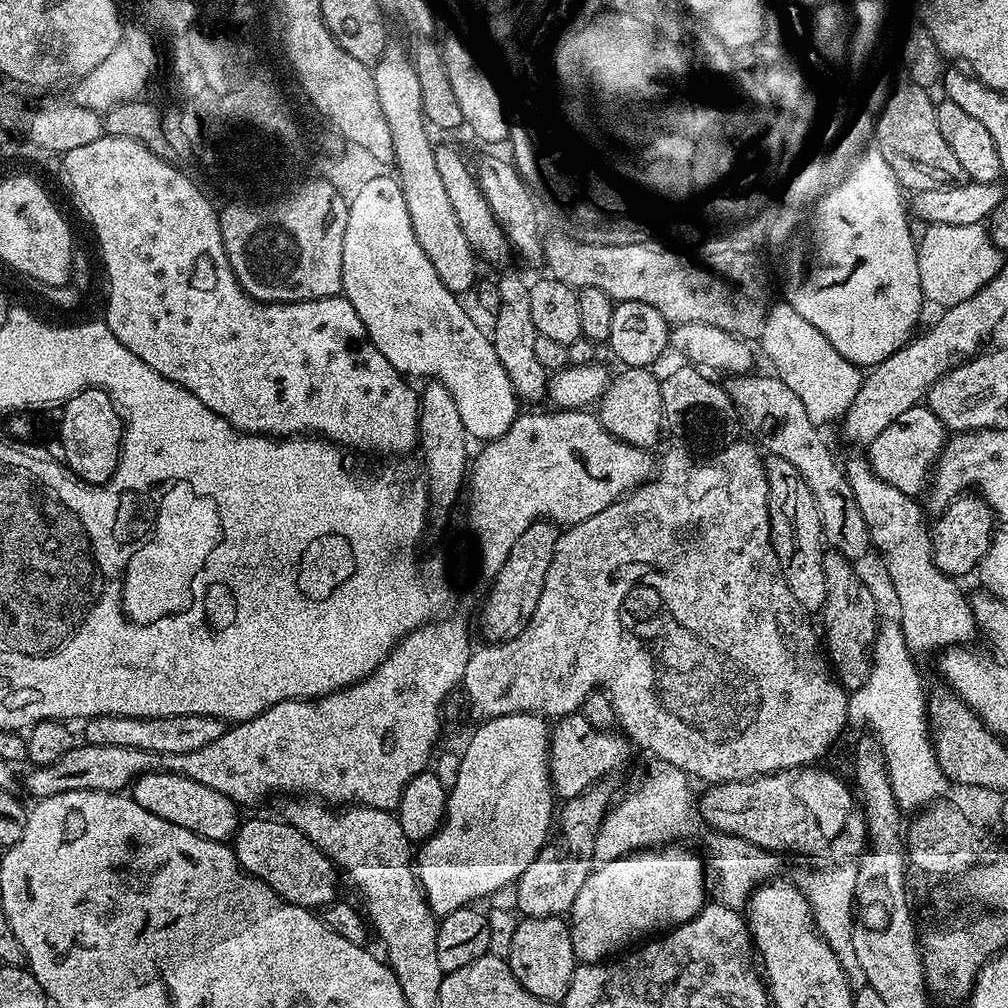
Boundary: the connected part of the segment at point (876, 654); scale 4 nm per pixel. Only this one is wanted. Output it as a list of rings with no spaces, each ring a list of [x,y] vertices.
[[[899,623],[879,625],[872,644],[866,682],[848,697],[848,719],[853,725],[868,723],[871,735],[881,744],[885,755],[890,786],[897,806],[904,814],[912,814],[945,795],[944,771],[936,761],[928,727],[926,691],[920,681],[913,653],[908,651]]]

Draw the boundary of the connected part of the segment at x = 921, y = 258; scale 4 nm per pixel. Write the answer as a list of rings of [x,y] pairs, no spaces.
[[[934,224],[927,231],[924,240],[922,236],[918,244],[918,272],[922,278],[925,301],[932,303],[933,300],[936,304],[944,304],[940,306],[945,309],[952,308],[955,304],[966,302],[968,298],[978,294],[1000,273],[1002,252],[988,236],[988,229],[984,224],[975,224],[974,226]]]

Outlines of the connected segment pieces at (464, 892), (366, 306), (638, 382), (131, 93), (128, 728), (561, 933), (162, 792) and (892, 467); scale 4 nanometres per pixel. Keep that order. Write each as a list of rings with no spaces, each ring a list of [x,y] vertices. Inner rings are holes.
[[[515,712],[505,716],[496,716],[493,720],[485,720],[479,725],[480,728],[468,740],[468,745],[464,748],[464,753],[458,756],[456,766],[456,781],[454,786],[448,789],[448,803],[444,806],[444,822],[437,828],[433,836],[428,837],[419,845],[414,856],[416,865],[416,876],[420,880],[420,889],[423,890],[425,898],[432,913],[437,918],[443,918],[459,908],[466,908],[475,905],[476,900],[491,897],[493,892],[500,888],[515,885],[521,874],[528,869],[530,862],[542,850],[544,844],[549,843],[550,833],[554,828],[554,793],[552,790],[552,776],[548,772],[548,742],[550,739],[550,724],[545,717],[536,715],[535,712]]]
[[[387,174],[382,177],[371,179],[369,183],[347,205],[346,211],[346,230],[344,231],[344,241],[342,242],[342,294],[354,306],[354,310],[358,314],[358,318],[362,318],[362,322],[366,326],[369,338],[374,342],[374,346],[386,358],[386,362],[390,362],[390,366],[394,366],[400,371],[400,375],[405,378],[413,378],[412,376],[428,376],[429,381],[441,384],[450,392],[454,398],[454,403],[458,406],[458,415],[462,418],[462,426],[466,426],[469,437],[473,441],[487,442],[498,438],[502,434],[506,434],[506,430],[510,430],[510,426],[515,422],[518,415],[518,401],[516,392],[512,388],[510,378],[506,378],[506,370],[502,370],[502,362],[498,362],[498,354],[494,354],[494,346],[487,331],[480,332],[480,328],[474,321],[468,317],[468,312],[459,304],[457,295],[449,290],[446,285],[438,278],[437,271],[420,246],[418,240],[414,238],[412,223],[409,220],[409,214],[406,210],[404,195],[400,193],[400,181],[395,175]]]
[[[630,368],[621,371],[621,376],[613,375],[608,388],[600,395],[598,401],[598,419],[606,431],[622,442],[632,447],[655,449],[655,444],[660,440],[660,424],[665,423],[662,410],[662,394],[660,393],[660,380],[655,376],[655,371],[646,368]]]
[[[129,27],[118,42],[118,46],[114,46],[114,50],[110,50],[107,58],[102,58],[102,62],[98,62],[98,66],[94,66],[94,70],[90,70],[88,74],[75,81],[75,104],[94,110],[97,114],[103,114],[127,100],[139,100],[147,93],[144,91],[147,90],[148,83],[156,76],[160,56],[156,53],[155,46],[152,45],[150,34],[152,32],[147,27],[144,28],[131,29]]]
[[[202,714],[134,718],[133,716],[89,716],[83,721],[83,743],[94,746],[130,746],[130,750],[150,750],[150,754],[190,754],[210,746],[226,731],[225,721]]]
[[[530,916],[519,922],[521,924],[512,932],[512,949],[506,953],[509,973],[533,998],[549,1002],[563,1001],[578,963],[569,921],[558,916]]]
[[[145,772],[136,777],[130,795],[142,810],[150,810],[150,814],[158,814],[158,818],[166,818],[166,822],[174,822],[174,826],[182,826],[182,830],[190,830],[207,840],[231,841],[242,823],[241,809],[226,794],[218,794],[218,790],[210,790],[210,786],[202,786],[202,782],[194,782],[177,772]]]
[[[917,406],[906,410],[898,422],[886,426],[886,430],[882,430],[882,434],[878,434],[878,438],[867,445],[866,459],[872,472],[882,478],[882,482],[898,486],[902,494],[919,497],[929,487],[930,477],[945,443],[946,429],[943,422],[927,406]]]

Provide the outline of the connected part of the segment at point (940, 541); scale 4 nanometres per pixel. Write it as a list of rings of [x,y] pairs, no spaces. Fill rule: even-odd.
[[[976,494],[957,496],[943,512],[939,513],[937,522],[931,529],[932,557],[947,576],[961,578],[979,569],[984,557],[988,555],[988,547],[992,545],[994,535],[994,513],[990,505]]]

